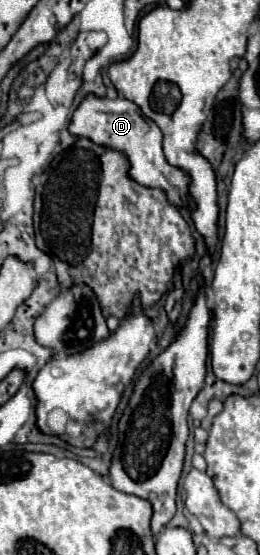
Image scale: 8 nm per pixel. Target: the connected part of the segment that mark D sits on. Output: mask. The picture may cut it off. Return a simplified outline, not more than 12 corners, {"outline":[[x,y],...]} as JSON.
{"outline":[[87,94],[69,132],[125,152],[133,180],[187,204],[163,134],[131,100]]}

